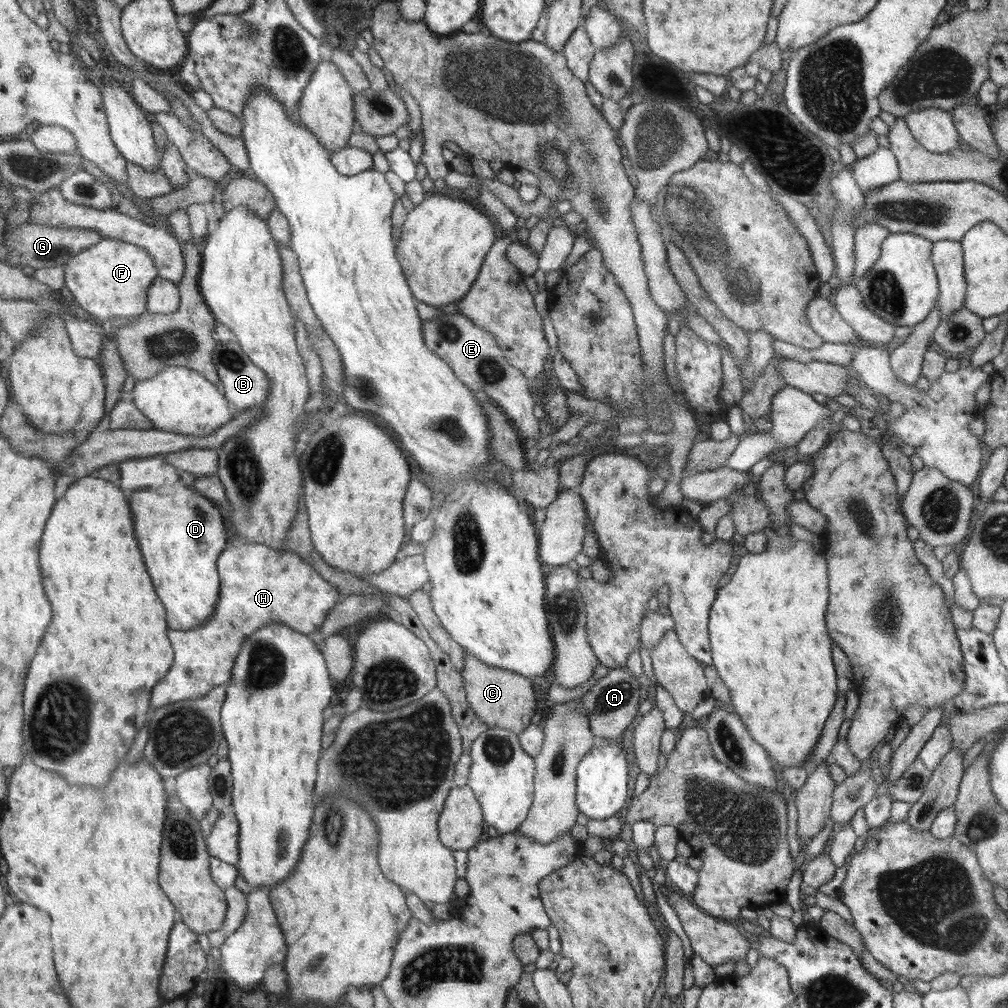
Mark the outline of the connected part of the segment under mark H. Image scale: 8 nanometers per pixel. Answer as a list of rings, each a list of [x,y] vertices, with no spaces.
[[[230,543],[217,558],[220,581],[218,602],[214,614],[195,629],[168,629],[168,638],[173,648],[174,658],[170,670],[152,690],[150,704],[154,708],[166,706],[181,700],[203,697],[214,687],[228,684],[236,657],[241,653],[247,636],[260,630],[265,624],[282,623],[292,630],[309,635],[318,631],[326,620],[328,612],[341,600],[339,590],[324,580],[315,568],[303,562],[296,553],[288,550],[276,551],[264,545]]]

